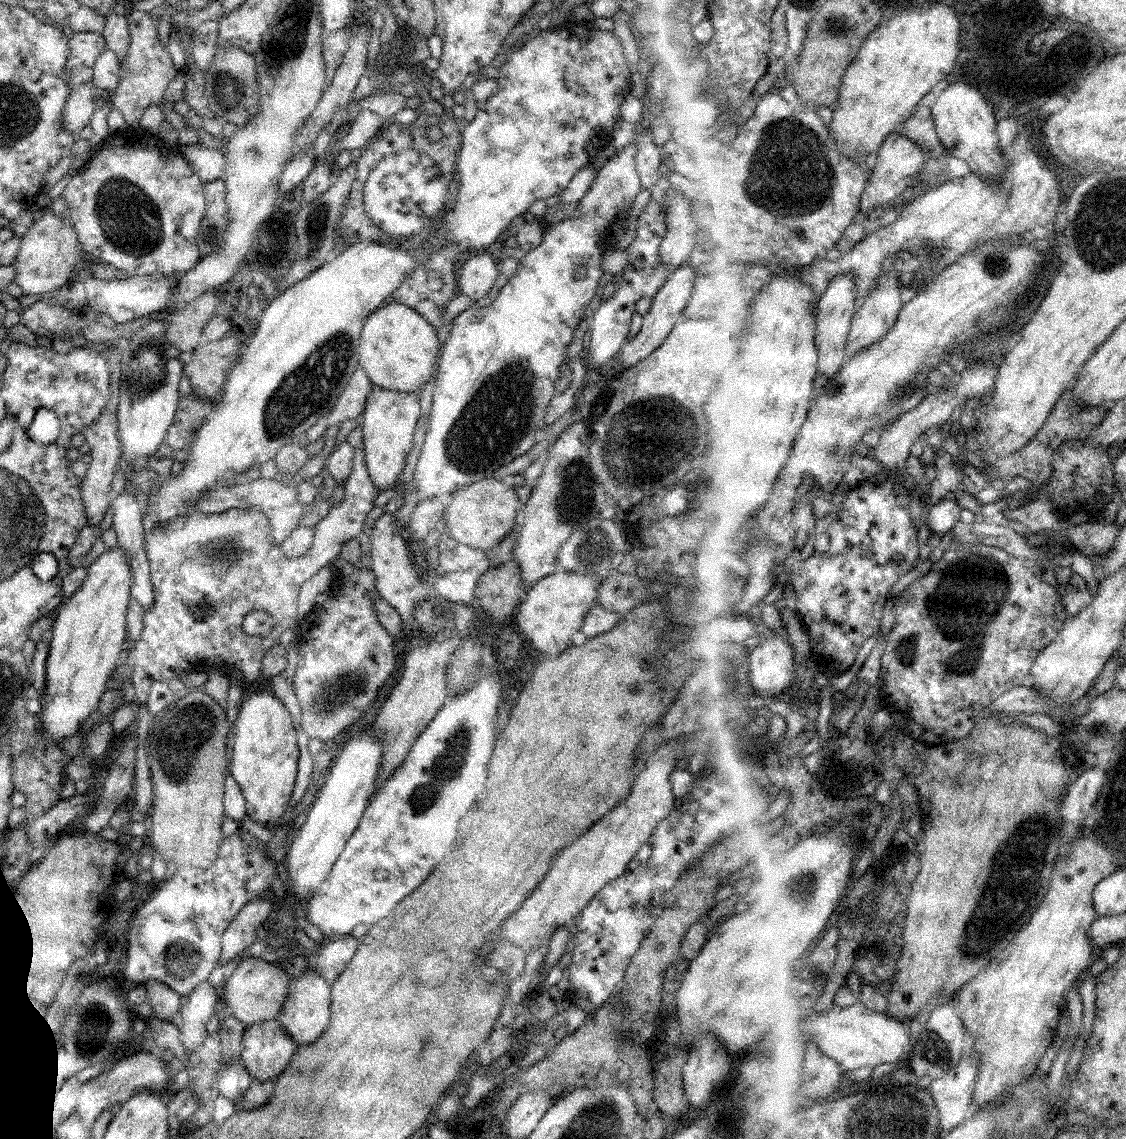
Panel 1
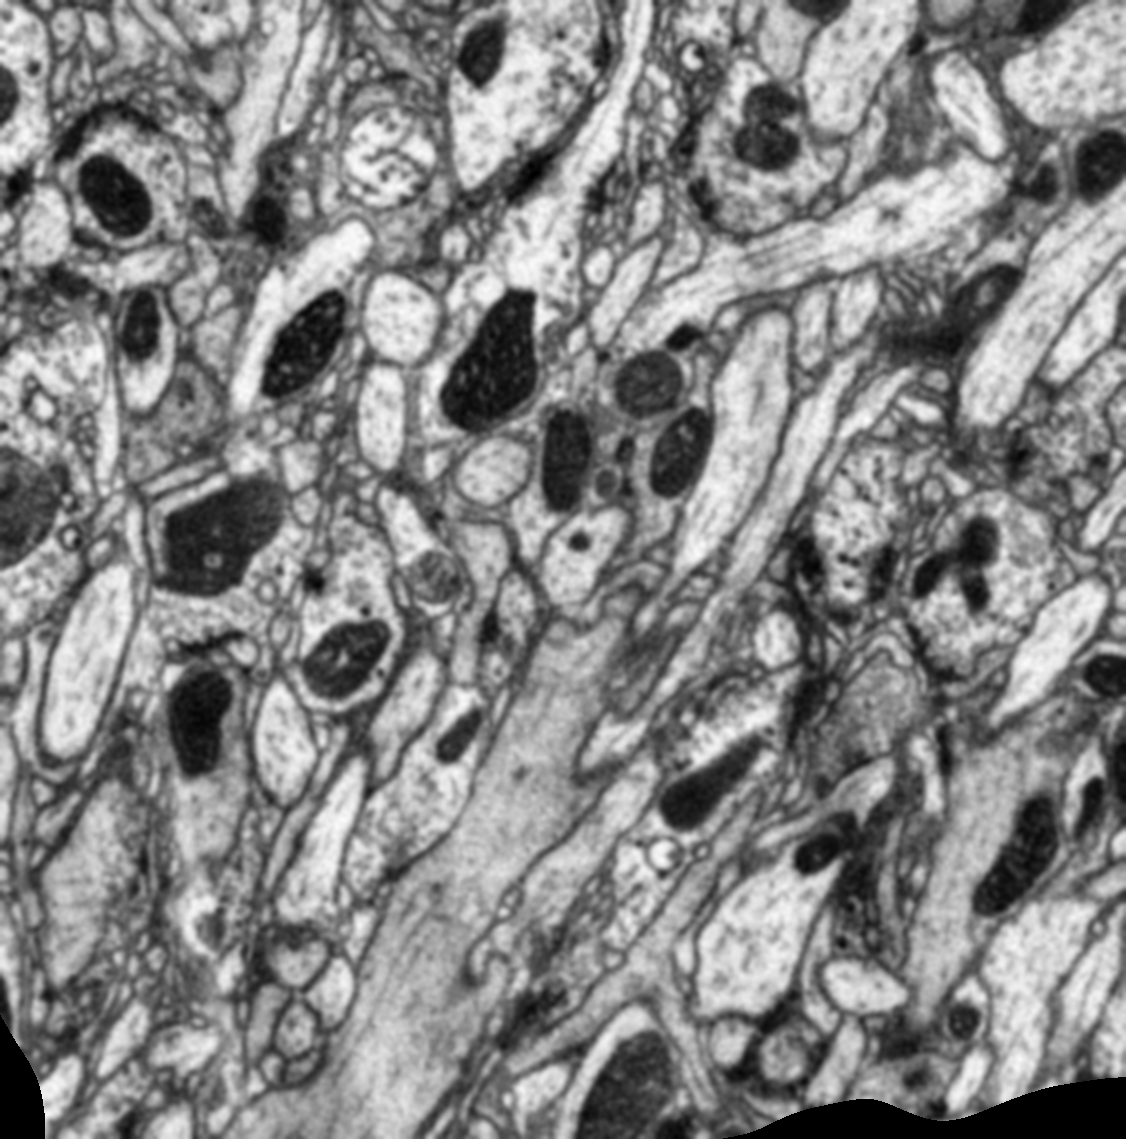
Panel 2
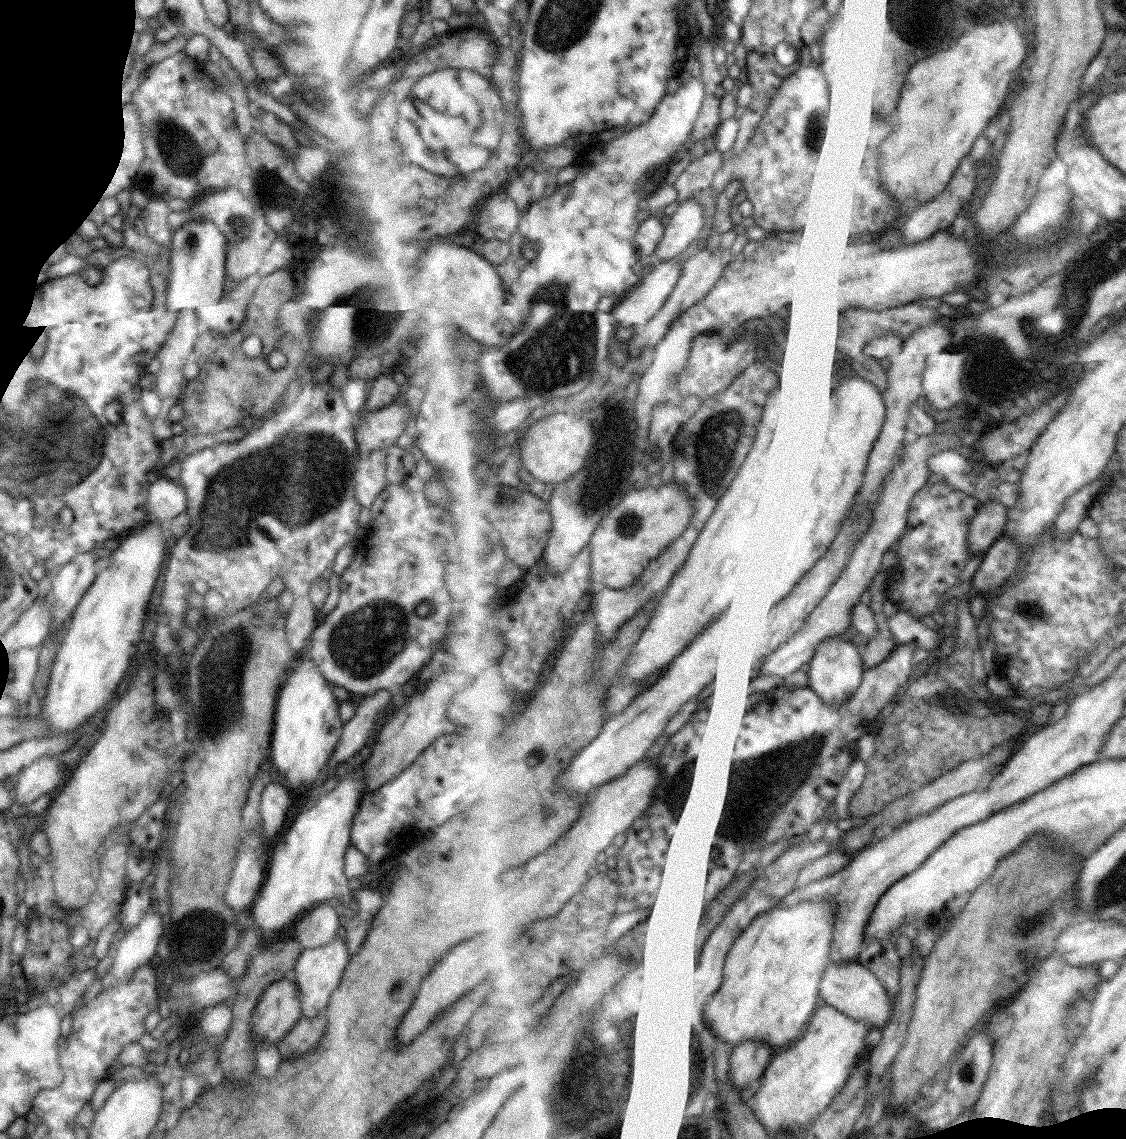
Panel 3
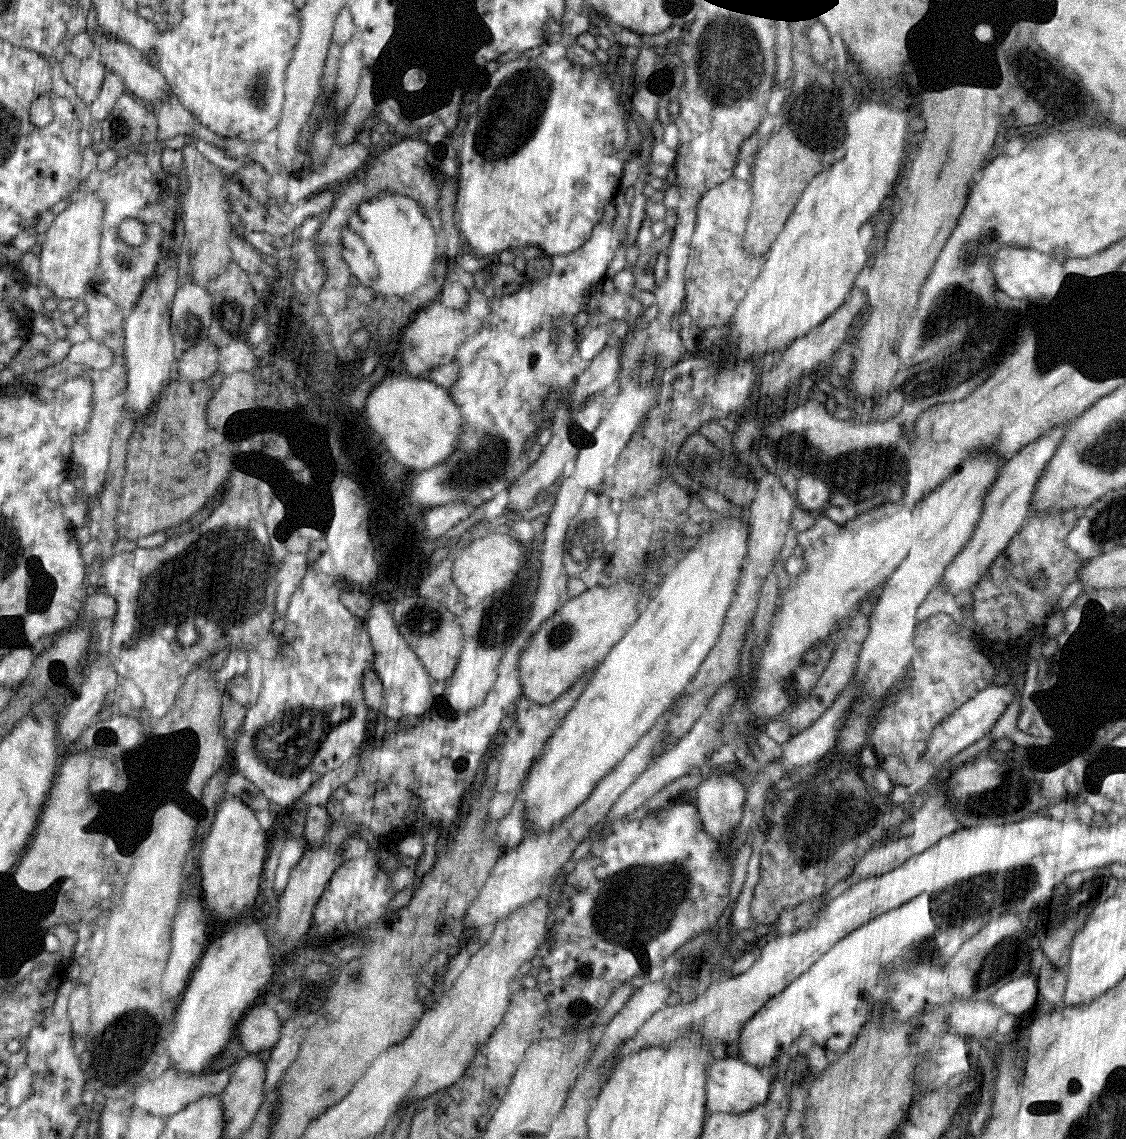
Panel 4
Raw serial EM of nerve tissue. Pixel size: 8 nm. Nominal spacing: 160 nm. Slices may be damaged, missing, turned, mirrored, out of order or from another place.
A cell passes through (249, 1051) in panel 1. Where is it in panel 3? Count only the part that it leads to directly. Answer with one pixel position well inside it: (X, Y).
(278, 1010)

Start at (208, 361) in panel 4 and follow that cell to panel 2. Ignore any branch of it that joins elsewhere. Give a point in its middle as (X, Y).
(187, 295)

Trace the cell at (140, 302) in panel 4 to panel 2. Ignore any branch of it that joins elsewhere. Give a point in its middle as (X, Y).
(147, 346)

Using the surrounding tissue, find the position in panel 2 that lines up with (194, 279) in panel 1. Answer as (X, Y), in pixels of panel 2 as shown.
(180, 251)

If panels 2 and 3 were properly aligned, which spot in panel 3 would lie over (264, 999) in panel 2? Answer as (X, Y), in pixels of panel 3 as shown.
(253, 958)

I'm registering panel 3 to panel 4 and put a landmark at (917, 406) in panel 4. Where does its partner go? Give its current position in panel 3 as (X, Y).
(1017, 344)

